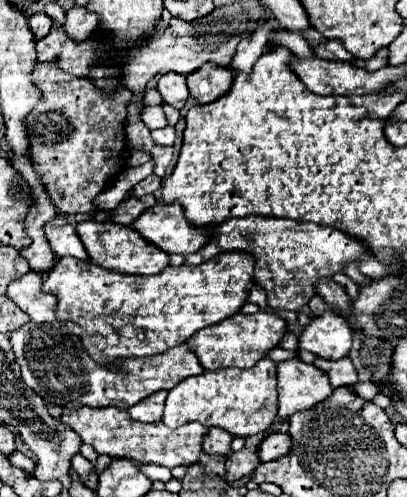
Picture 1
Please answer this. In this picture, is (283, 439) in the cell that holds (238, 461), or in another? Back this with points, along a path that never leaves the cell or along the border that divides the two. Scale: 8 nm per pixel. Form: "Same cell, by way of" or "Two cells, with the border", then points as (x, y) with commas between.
Two cells, with the border (260, 462), (257, 454), (258, 445), (260, 444), (261, 440), (265, 439), (265, 436), (268, 436), (270, 433), (274, 433)

